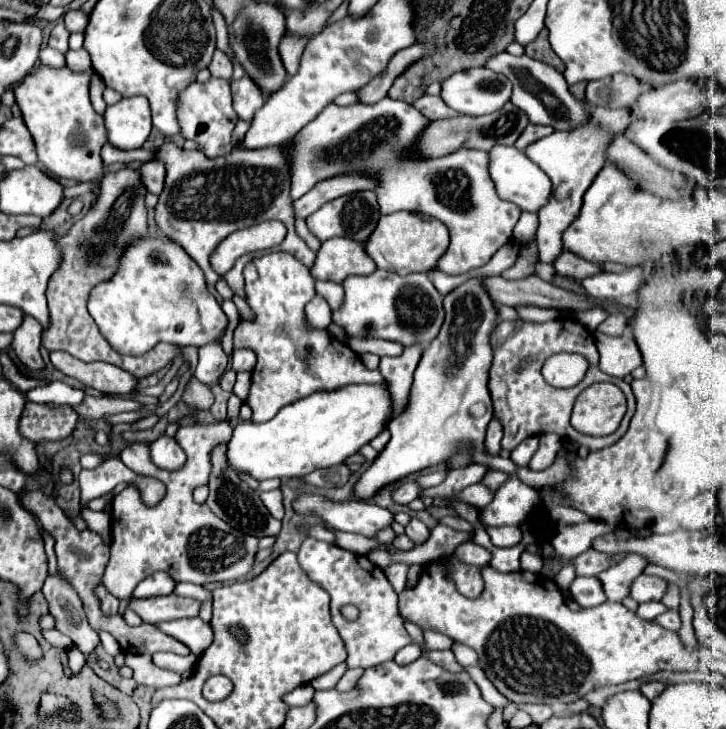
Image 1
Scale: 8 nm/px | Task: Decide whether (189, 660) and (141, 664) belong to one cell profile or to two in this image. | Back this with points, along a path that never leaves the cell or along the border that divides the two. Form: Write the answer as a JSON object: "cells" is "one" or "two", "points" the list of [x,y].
{"cells":"two","points":[[152,656],[155,665],[178,674],[194,668]]}

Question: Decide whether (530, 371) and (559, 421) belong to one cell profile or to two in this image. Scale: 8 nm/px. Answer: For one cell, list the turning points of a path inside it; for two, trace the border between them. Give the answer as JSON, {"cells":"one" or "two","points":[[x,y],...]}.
{"cells":"one","points":[[539,380]]}

